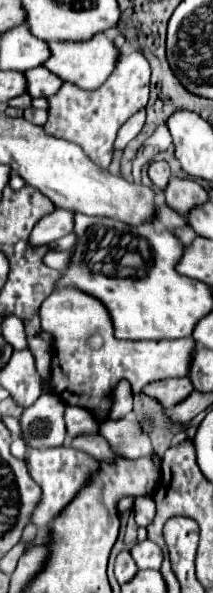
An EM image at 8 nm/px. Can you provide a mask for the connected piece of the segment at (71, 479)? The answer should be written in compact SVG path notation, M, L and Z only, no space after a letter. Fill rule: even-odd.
M58 446L58 448L50 448L50 450L28 450L26 466L28 466L30 476L42 488L42 500L32 514L32 522L38 528L48 526L66 508L66 504L72 502L74 494L78 494L90 482L90 478L100 470L98 460L94 460L90 454L86 454L82 450L68 448L68 446Z

